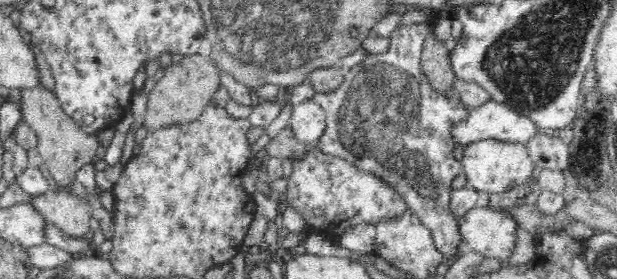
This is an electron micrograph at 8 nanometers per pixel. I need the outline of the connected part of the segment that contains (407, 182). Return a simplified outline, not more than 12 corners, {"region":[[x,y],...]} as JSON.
{"region":[[427,21],[311,99],[312,145],[368,171],[466,250],[449,207],[472,109],[423,74]]}

